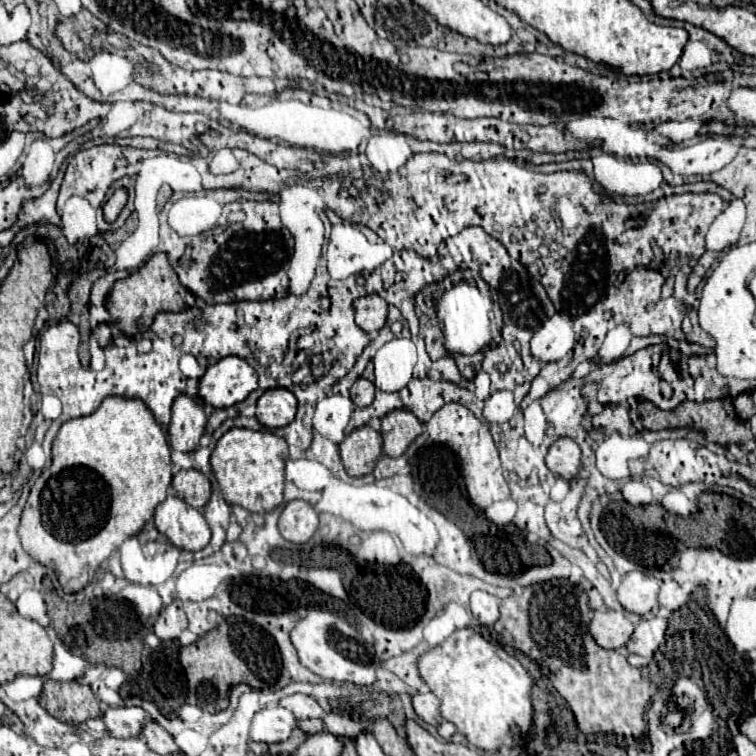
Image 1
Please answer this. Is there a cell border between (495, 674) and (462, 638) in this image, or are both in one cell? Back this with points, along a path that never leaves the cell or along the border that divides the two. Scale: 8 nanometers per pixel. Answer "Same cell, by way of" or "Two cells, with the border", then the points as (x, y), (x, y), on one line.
Same cell, by way of (476, 673)

